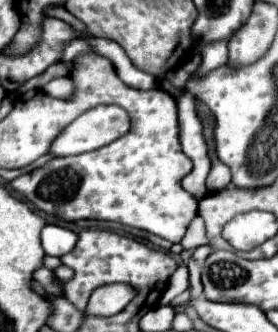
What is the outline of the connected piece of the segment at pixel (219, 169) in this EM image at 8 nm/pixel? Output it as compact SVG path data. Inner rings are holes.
M216 154L211 161L213 161L213 165L211 165L211 171L209 171L209 177L207 177L207 189L209 191L219 191L219 189L229 185L231 171L229 171L229 167L225 167L225 163L219 161Z

